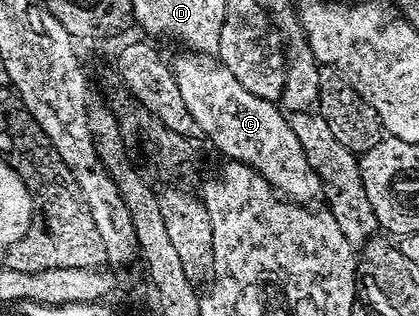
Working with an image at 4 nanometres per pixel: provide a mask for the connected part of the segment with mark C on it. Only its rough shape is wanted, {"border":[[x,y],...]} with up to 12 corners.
{"border":[[216,58],[172,60],[206,140],[264,179],[322,194],[282,108]]}

